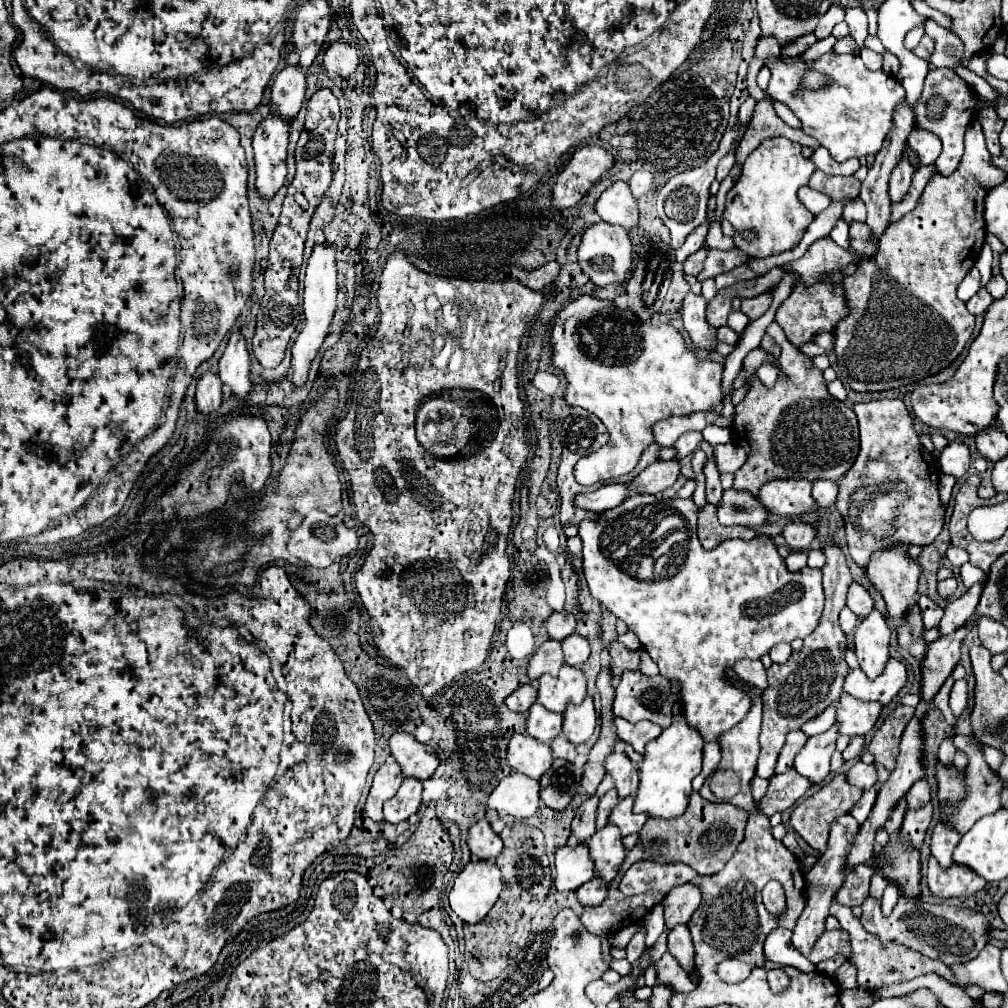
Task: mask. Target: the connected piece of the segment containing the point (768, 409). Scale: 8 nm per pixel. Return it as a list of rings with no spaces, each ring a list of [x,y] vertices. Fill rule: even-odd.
[[[775,323],[767,327],[767,333],[781,345],[779,367],[781,373],[771,389],[767,389],[757,375],[747,377],[747,395],[735,407],[733,419],[733,441],[745,449],[747,461],[735,471],[733,489],[751,491],[753,497],[759,495],[761,485],[773,479],[841,479],[857,457],[859,451],[859,427],[857,415],[851,407],[837,401],[827,391],[827,381],[823,379],[823,371],[813,367],[811,357],[795,351],[783,329]],[[813,427],[821,427],[825,435],[813,431]]]

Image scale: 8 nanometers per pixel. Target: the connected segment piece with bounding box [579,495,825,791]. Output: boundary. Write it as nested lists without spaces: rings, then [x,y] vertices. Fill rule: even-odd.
[[[631,495],[627,497],[621,505],[613,507],[613,509],[607,509],[603,513],[599,513],[599,517],[595,521],[589,521],[589,519],[583,519],[581,525],[579,525],[579,537],[583,541],[583,573],[585,573],[585,579],[587,579],[587,585],[591,589],[591,595],[601,603],[605,605],[615,617],[623,619],[629,629],[639,637],[643,649],[651,655],[651,659],[657,663],[659,667],[659,673],[661,675],[667,675],[667,679],[675,677],[679,683],[681,683],[681,701],[683,701],[683,709],[685,709],[685,719],[687,719],[687,725],[697,729],[699,735],[708,742],[703,747],[703,763],[702,769],[699,775],[693,779],[693,789],[699,791],[703,781],[717,769],[719,765],[719,759],[721,759],[721,751],[719,751],[719,743],[715,743],[715,739],[723,733],[723,731],[729,731],[731,727],[735,727],[743,717],[745,713],[749,711],[749,697],[745,693],[741,693],[739,689],[731,687],[729,683],[723,681],[725,677],[725,669],[731,669],[735,661],[739,659],[759,659],[761,655],[765,655],[773,645],[777,643],[791,643],[793,639],[805,639],[819,623],[819,617],[823,613],[823,603],[825,603],[825,595],[823,595],[823,585],[821,585],[821,569],[803,569],[803,571],[797,571],[797,573],[791,573],[787,567],[785,567],[785,561],[783,557],[777,553],[777,547],[773,543],[771,537],[755,537],[751,541],[741,541],[741,539],[733,539],[733,541],[725,541],[721,543],[719,547],[715,547],[713,551],[705,551],[697,539],[697,507],[693,505],[691,499],[667,499],[665,501],[657,501],[657,497],[649,497],[649,495]],[[667,535],[667,557],[653,557],[653,551],[663,545],[665,541],[659,541]],[[645,557],[651,557],[651,565],[653,565],[653,571],[651,573],[639,573],[641,569],[641,563]]]

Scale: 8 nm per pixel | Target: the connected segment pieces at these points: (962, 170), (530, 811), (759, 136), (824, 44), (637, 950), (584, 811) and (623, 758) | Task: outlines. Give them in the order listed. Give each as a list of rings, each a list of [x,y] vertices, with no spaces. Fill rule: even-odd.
[[[973,121],[965,133],[965,153],[959,169],[949,177],[933,173],[917,207],[901,221],[891,223],[879,239],[879,251],[863,259],[855,275],[843,279],[851,315],[839,323],[835,331],[835,353],[843,379],[853,391],[887,391],[917,383],[937,375],[963,353],[973,333],[975,317],[971,317],[965,303],[957,299],[957,287],[975,265],[985,243],[983,199],[987,191],[1003,183],[1003,179],[1007,179],[1007,173],[991,163],[983,129],[979,121]]]
[[[519,773],[507,775],[489,795],[489,809],[517,819],[535,815],[539,809],[539,781]]]
[[[763,99],[757,103],[755,107],[755,115],[753,115],[753,121],[749,123],[745,135],[743,135],[743,141],[739,143],[739,149],[737,149],[737,161],[743,163],[745,157],[767,137],[787,137],[795,143],[801,143],[801,145],[807,145],[811,149],[817,149],[819,143],[815,139],[811,139],[809,135],[803,133],[803,129],[793,129],[789,125],[785,125],[777,113],[773,111],[773,105],[771,105],[771,99]]]
[[[829,35],[827,39],[821,39],[821,41],[817,41],[813,47],[809,47],[809,51],[805,51],[803,57],[805,57],[805,59],[817,59],[817,57],[821,57],[823,53],[831,51],[835,43],[837,43],[837,37]]]
[[[645,921],[637,923],[637,933],[631,937],[625,951],[627,951],[627,961],[629,963],[635,963],[643,955],[643,951],[645,951]]]
[[[591,797],[575,811],[575,819],[571,823],[571,835],[577,843],[587,843],[595,835],[597,803],[599,803],[599,797]]]
[[[611,753],[605,759],[605,771],[611,773],[611,777],[615,781],[615,789],[619,793],[619,799],[635,795],[637,785],[639,785],[639,773],[631,765],[631,761],[625,753]]]

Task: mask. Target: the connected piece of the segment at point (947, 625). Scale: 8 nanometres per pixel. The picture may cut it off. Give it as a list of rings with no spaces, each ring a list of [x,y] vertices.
[[[981,585],[971,587],[963,597],[959,597],[957,601],[951,601],[945,609],[945,615],[939,623],[939,633],[945,637],[953,631],[957,631],[959,627],[963,627],[975,613],[975,607],[979,603],[979,595],[981,595]]]

